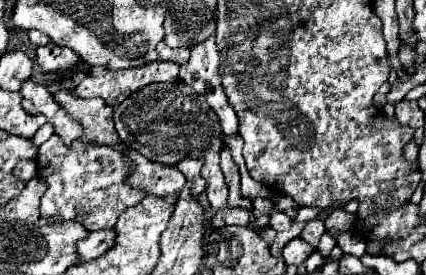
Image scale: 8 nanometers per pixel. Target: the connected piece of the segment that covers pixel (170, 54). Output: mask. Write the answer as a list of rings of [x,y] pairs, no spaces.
[[[160,42],[156,49],[160,52],[162,60],[176,62],[176,64],[180,64],[180,66],[182,66],[184,62],[188,62],[188,58],[190,58],[190,50],[184,50],[184,48],[168,48],[164,42]]]

